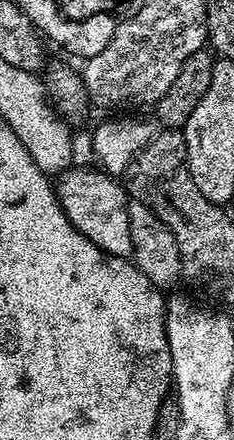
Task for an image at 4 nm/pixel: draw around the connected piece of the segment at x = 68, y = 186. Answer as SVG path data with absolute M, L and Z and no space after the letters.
M68 169L58 176L57 194L63 212L69 217L71 224L106 255L130 258L134 251L132 235L129 233L128 196L111 175L99 169L89 170L91 169Z

